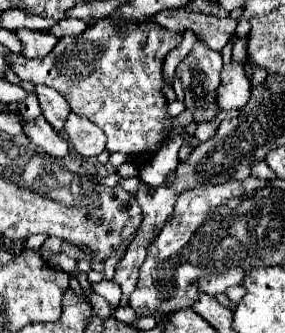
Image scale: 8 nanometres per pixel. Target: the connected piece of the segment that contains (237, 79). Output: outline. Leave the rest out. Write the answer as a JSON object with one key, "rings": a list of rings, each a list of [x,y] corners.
{"rings":[[[230,63],[230,67],[222,67],[222,83],[218,87],[218,107],[220,111],[238,109],[250,99],[250,81],[244,75],[240,63]]]}

